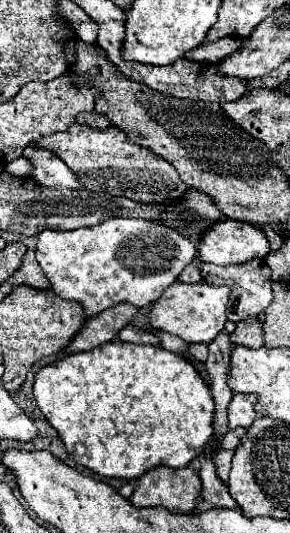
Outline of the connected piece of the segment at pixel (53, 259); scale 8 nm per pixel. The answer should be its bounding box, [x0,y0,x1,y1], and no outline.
[35,218,197,316]

